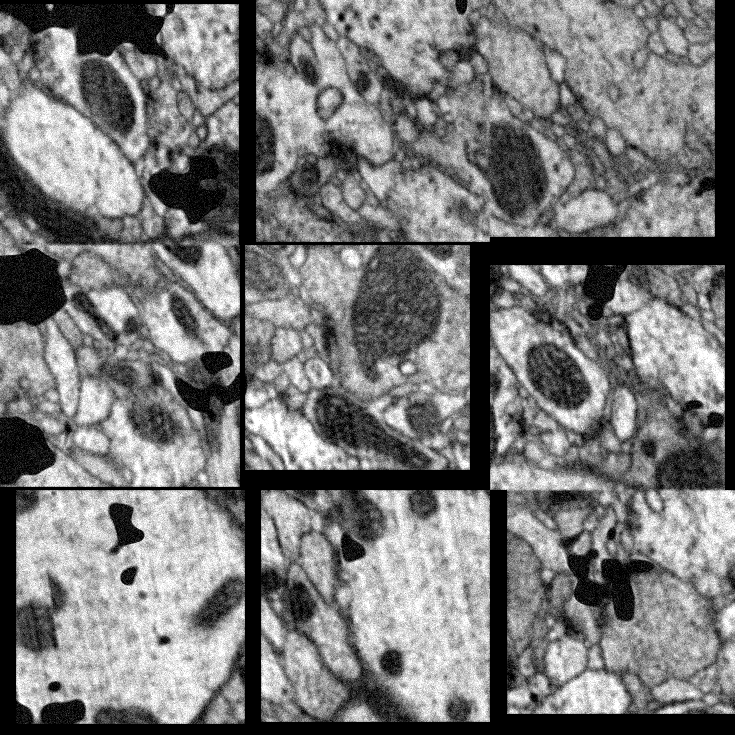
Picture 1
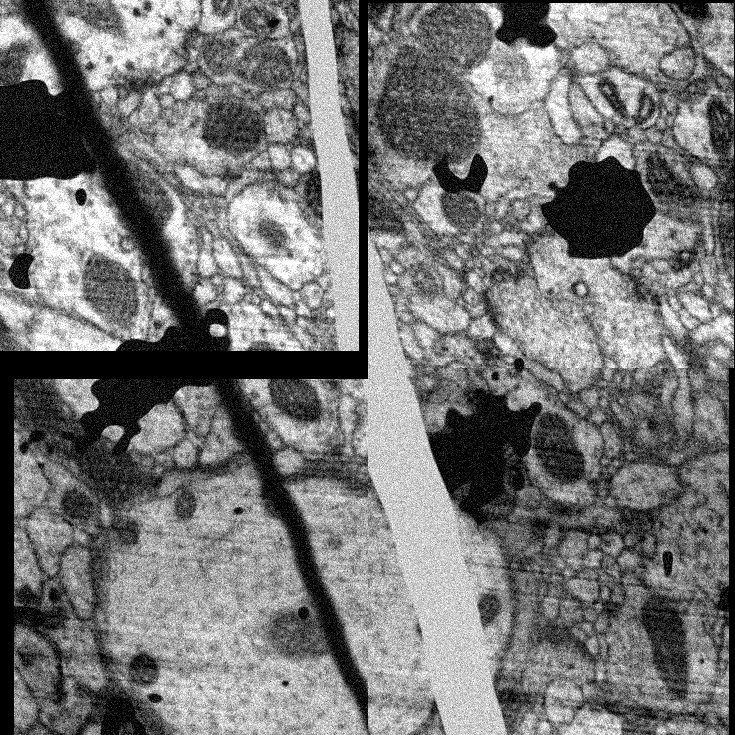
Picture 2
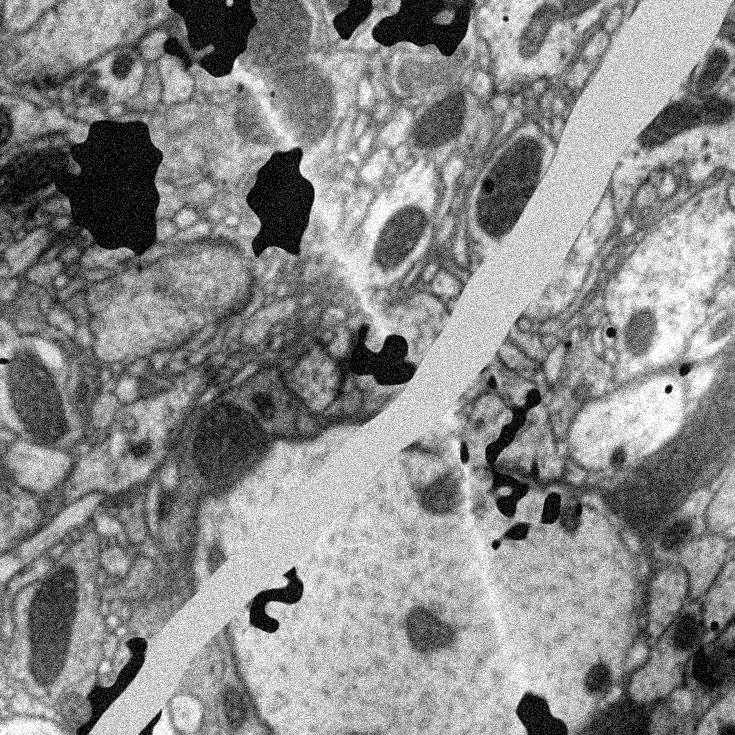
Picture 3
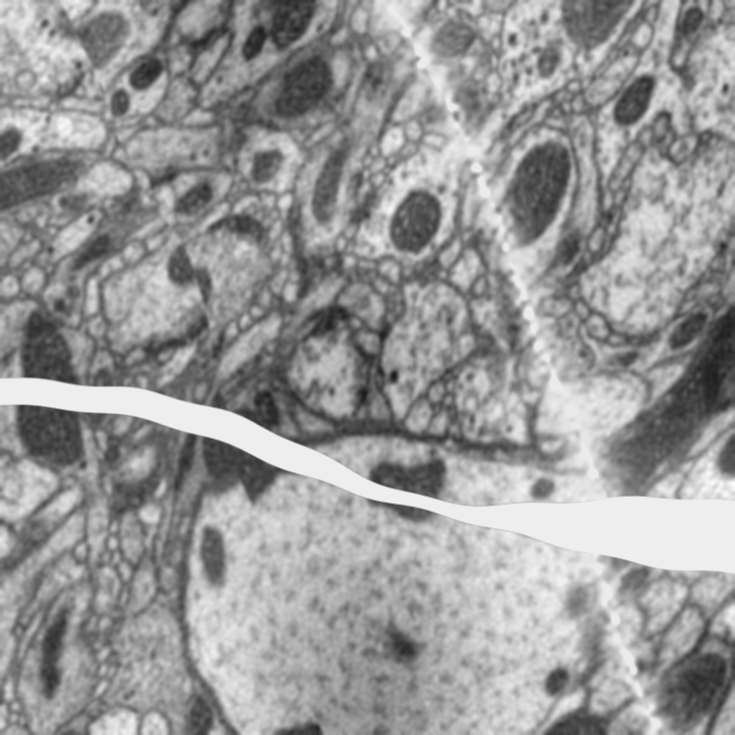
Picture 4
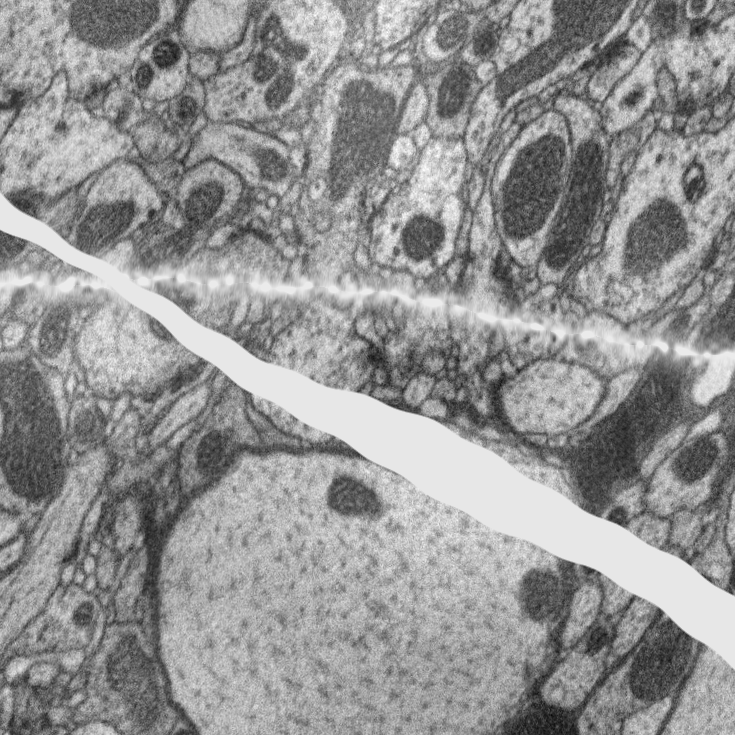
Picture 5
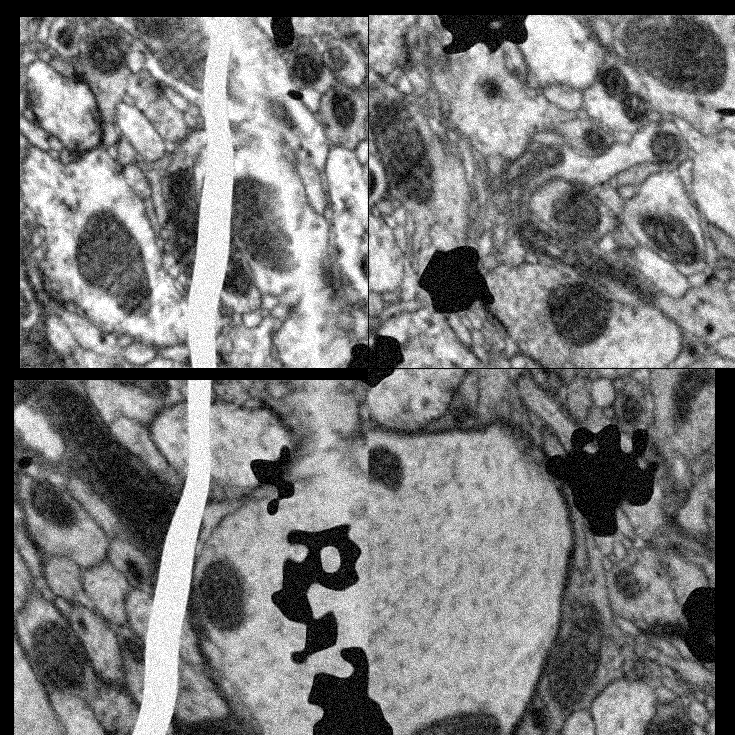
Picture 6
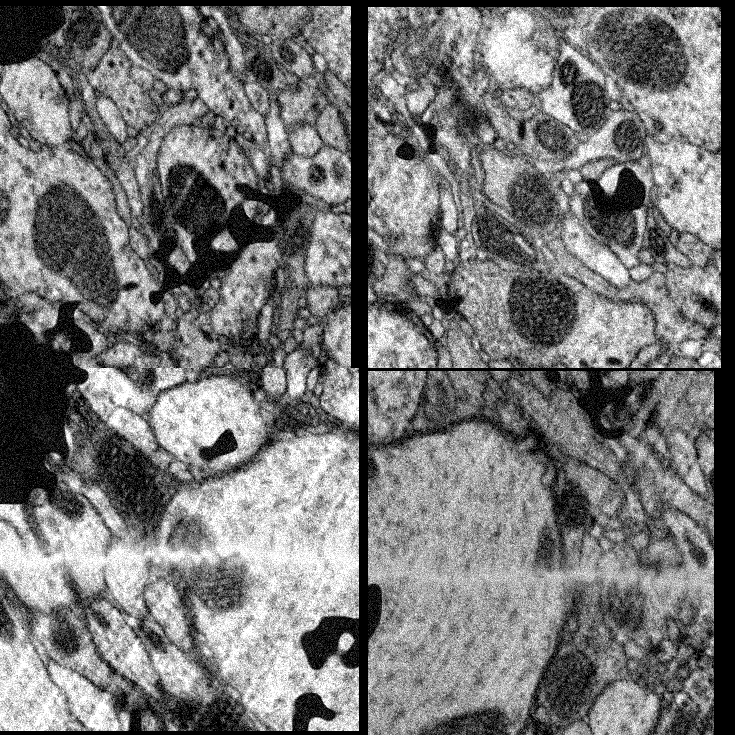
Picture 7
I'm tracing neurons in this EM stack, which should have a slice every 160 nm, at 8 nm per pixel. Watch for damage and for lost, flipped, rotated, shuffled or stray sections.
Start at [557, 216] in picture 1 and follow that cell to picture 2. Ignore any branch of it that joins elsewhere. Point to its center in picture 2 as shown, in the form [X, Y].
[647, 486]

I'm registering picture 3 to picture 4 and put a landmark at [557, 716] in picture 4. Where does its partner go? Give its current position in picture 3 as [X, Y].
[581, 711]

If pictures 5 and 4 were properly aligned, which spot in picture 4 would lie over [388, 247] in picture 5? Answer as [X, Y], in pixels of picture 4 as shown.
[375, 234]

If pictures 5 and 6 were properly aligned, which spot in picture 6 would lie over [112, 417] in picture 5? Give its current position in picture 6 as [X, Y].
[596, 402]

